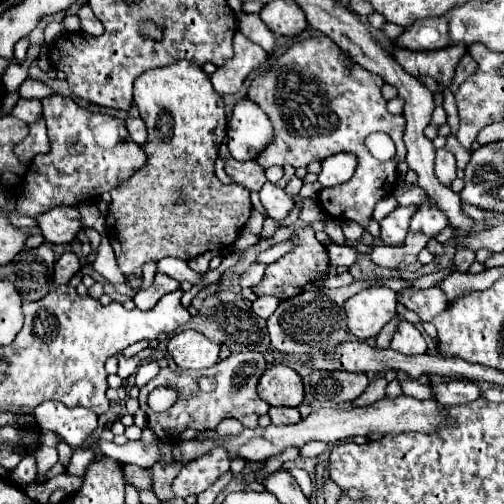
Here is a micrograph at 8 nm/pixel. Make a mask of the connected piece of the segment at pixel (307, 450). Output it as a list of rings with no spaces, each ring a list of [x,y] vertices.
[[[310,442],[310,444],[306,444],[306,446],[300,450],[300,454],[302,454],[302,456],[320,456],[320,454],[326,452],[326,450],[330,450],[330,444],[326,444],[326,442]]]

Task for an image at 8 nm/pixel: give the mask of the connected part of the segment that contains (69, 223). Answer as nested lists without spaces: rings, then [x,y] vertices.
[[[56,206],[36,220],[44,240],[50,244],[70,244],[82,230],[82,216],[76,206]]]

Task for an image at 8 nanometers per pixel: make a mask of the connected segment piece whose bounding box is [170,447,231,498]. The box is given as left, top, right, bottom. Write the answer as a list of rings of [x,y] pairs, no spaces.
[[[214,447],[212,454],[184,464],[178,476],[172,480],[174,496],[186,498],[190,494],[204,492],[212,482],[218,480],[220,474],[230,470],[231,459],[222,447]]]

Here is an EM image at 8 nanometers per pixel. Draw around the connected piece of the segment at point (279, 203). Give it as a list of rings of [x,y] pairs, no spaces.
[[[266,182],[258,194],[260,194],[260,202],[262,202],[266,214],[274,220],[282,220],[294,206],[292,198],[272,182]]]

